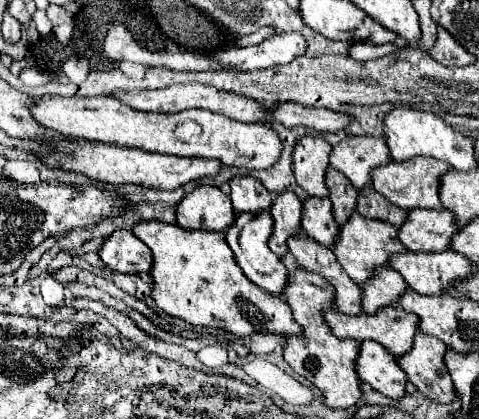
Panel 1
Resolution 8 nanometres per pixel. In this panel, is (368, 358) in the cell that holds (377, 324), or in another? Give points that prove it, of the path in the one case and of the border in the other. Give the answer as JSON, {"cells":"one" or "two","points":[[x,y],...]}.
{"cells":"two","points":[[360,343],[367,340],[378,342],[382,344],[382,347],[386,348],[386,351],[391,352],[398,359]]}

